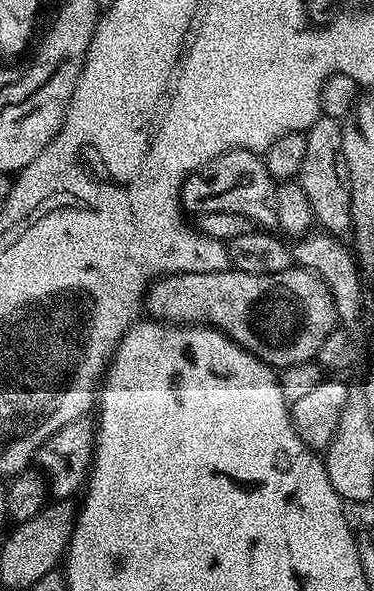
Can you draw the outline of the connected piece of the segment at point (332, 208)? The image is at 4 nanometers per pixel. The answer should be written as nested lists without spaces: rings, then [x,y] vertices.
[[[318,117],[304,132],[307,141],[307,153],[303,156],[303,165],[299,182],[307,201],[311,201],[313,218],[321,223],[326,232],[345,237],[352,232],[351,225],[351,177],[347,177],[347,161],[343,157],[343,137],[341,123],[336,119]]]

